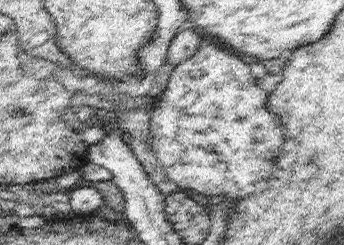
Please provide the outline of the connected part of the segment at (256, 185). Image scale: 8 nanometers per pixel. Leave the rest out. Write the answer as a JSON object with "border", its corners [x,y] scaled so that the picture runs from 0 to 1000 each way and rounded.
{"border":[[[619,163],[587,180],[602,188],[512,269],[485,367],[456,400],[445,457],[451,620],[526,767],[677,816],[776,784],[799,645],[834,596],[823,490],[776,441],[788,363],[735,302],[712,245]]]}

